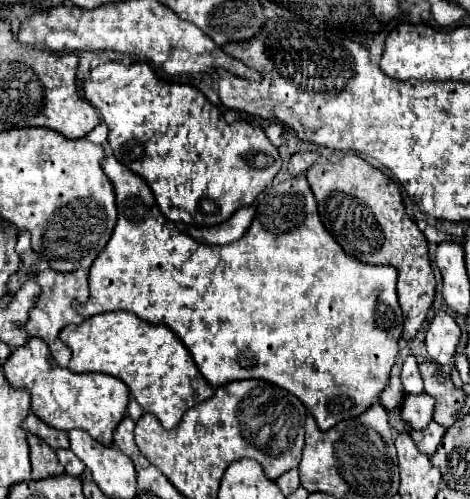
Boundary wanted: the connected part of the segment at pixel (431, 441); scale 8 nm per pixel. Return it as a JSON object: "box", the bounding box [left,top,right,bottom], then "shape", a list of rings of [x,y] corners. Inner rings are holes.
{"box":[410,420,444,456],"shape":[[[432,420],[428,428],[424,428],[422,432],[420,432],[420,430],[412,430],[410,436],[412,436],[412,440],[416,442],[416,446],[418,446],[420,452],[432,456],[432,454],[436,452],[436,448],[438,448],[442,436],[444,436],[444,426],[436,424],[436,422]]]}

